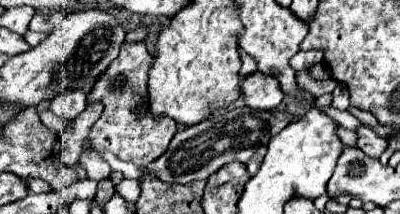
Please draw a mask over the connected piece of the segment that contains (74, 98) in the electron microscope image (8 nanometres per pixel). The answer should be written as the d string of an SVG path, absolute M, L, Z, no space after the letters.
M64 90L64 94L58 94L52 100L52 106L50 108L60 118L62 116L76 118L86 108L86 92L84 90Z

